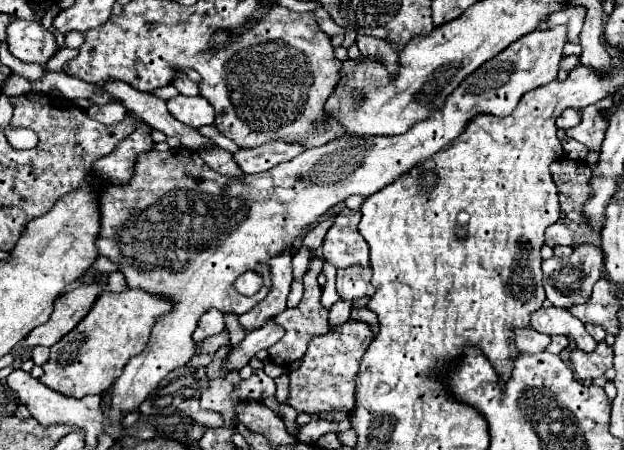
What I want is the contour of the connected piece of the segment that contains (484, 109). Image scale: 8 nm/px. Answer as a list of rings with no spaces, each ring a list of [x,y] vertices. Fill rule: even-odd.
[[[559,25],[553,29],[535,29],[515,43],[511,43],[505,51],[483,63],[475,73],[471,73],[445,101],[441,109],[437,109],[429,119],[415,123],[407,133],[393,137],[341,137],[329,141],[321,147],[313,147],[297,155],[287,163],[279,163],[273,169],[263,173],[245,175],[243,179],[223,179],[217,171],[211,171],[207,163],[185,147],[169,149],[169,151],[145,151],[135,159],[135,173],[127,185],[101,183],[97,189],[99,215],[101,215],[101,233],[95,241],[99,255],[111,259],[119,265],[119,271],[125,275],[129,287],[137,287],[155,295],[167,295],[173,299],[171,313],[157,319],[147,349],[123,367],[123,373],[115,383],[105,391],[105,399],[101,401],[101,411],[107,419],[121,421],[129,413],[139,413],[139,405],[147,399],[147,395],[177,367],[187,365],[193,355],[197,355],[197,343],[193,341],[193,331],[197,321],[209,309],[219,309],[235,315],[243,315],[253,309],[271,289],[271,267],[269,259],[281,255],[283,249],[295,243],[295,239],[303,233],[305,227],[319,221],[321,215],[329,211],[329,207],[345,201],[351,195],[369,197],[375,191],[381,191],[389,183],[393,183],[401,173],[407,173],[413,165],[423,159],[429,159],[445,145],[449,145],[459,131],[469,123],[471,117],[479,113],[491,113],[497,117],[509,115],[523,93],[541,87],[557,77],[559,63],[563,59],[563,47],[567,43],[567,27]],[[245,271],[257,271],[263,275],[263,287],[253,297],[243,297],[233,289],[233,281]]]

